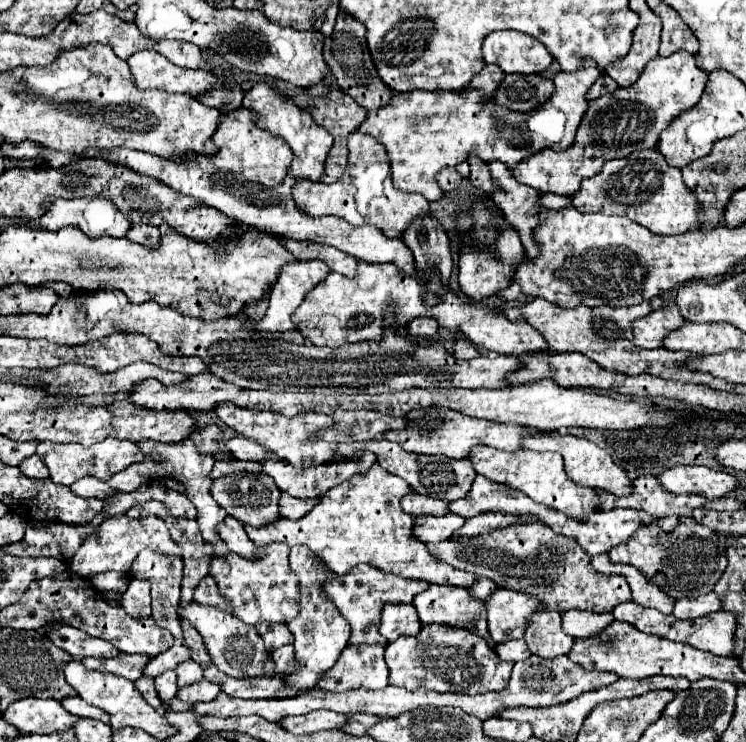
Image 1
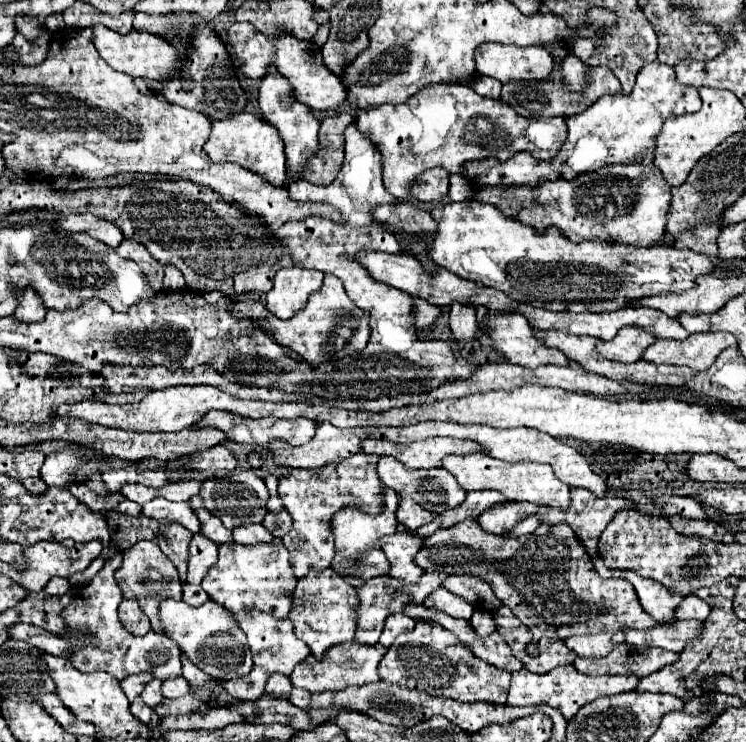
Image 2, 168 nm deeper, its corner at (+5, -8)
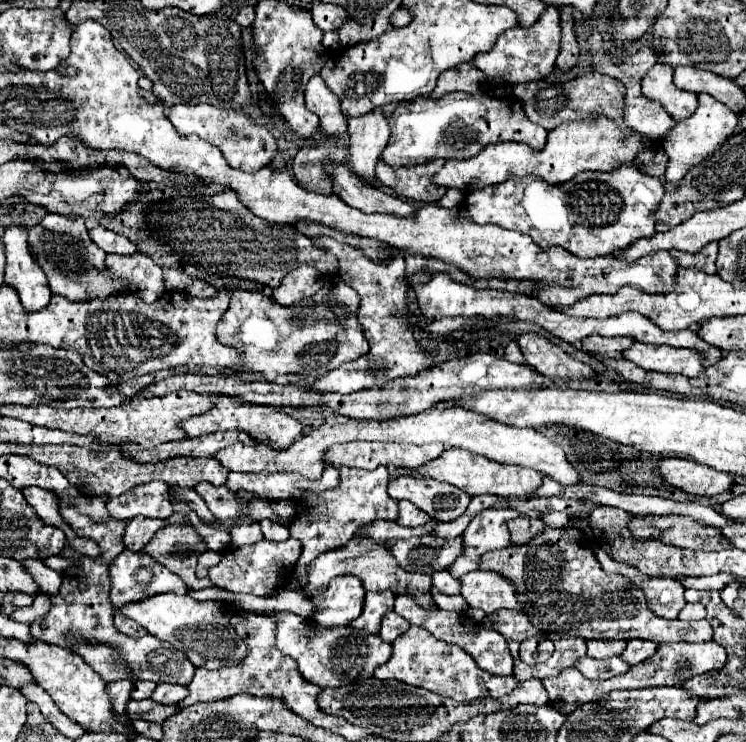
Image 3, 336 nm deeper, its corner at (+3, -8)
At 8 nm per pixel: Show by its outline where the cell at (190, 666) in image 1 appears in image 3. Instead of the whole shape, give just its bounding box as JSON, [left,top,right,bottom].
[151,685,187,705]

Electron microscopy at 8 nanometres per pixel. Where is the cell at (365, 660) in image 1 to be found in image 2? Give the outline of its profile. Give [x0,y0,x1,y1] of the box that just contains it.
[291,641,387,691]

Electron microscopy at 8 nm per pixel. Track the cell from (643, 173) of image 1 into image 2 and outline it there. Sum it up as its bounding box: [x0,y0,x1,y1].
[473,163,671,247]

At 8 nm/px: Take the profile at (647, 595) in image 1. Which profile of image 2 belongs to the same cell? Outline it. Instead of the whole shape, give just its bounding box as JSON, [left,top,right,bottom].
[593,557,685,621]

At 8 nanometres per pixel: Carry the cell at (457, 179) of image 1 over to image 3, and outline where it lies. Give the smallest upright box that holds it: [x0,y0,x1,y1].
[377,159,445,203]

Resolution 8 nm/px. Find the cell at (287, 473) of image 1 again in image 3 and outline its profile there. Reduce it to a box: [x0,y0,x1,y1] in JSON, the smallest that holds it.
[289,465,397,585]

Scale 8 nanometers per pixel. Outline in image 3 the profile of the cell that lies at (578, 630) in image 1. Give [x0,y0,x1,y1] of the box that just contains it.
[587,641,627,659]

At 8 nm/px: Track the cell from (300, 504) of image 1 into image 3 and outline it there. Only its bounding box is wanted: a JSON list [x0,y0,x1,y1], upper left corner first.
[259,521,289,541]

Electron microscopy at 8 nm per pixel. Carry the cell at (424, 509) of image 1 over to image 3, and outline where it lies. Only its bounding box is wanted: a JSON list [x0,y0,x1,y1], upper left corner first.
[397,499,431,527]

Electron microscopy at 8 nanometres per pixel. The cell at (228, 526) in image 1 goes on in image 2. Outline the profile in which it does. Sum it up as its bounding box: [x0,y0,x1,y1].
[195,507,233,545]

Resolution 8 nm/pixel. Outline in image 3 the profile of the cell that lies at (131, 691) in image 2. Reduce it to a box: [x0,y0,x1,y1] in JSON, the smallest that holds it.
[107,679,133,715]

